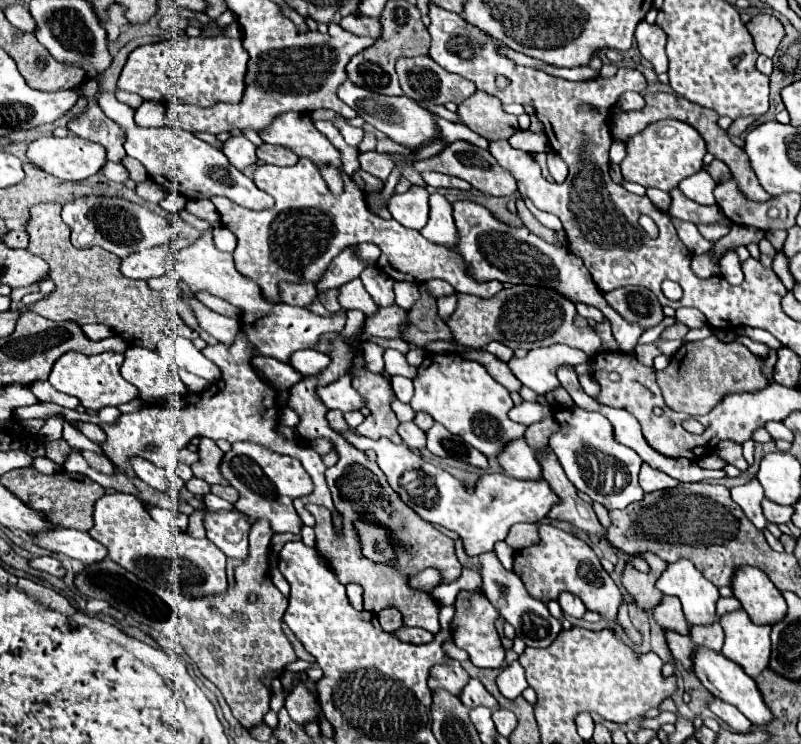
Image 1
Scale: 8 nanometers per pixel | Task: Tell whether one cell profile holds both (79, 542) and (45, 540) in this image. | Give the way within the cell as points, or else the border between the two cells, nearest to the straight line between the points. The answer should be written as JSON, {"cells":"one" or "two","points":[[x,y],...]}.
{"cells":"one","points":[[52,538]]}

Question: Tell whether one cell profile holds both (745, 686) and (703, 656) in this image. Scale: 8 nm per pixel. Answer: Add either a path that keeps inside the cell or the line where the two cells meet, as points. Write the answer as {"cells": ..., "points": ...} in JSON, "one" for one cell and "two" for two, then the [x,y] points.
{"cells":"one","points":[[725,681]]}

